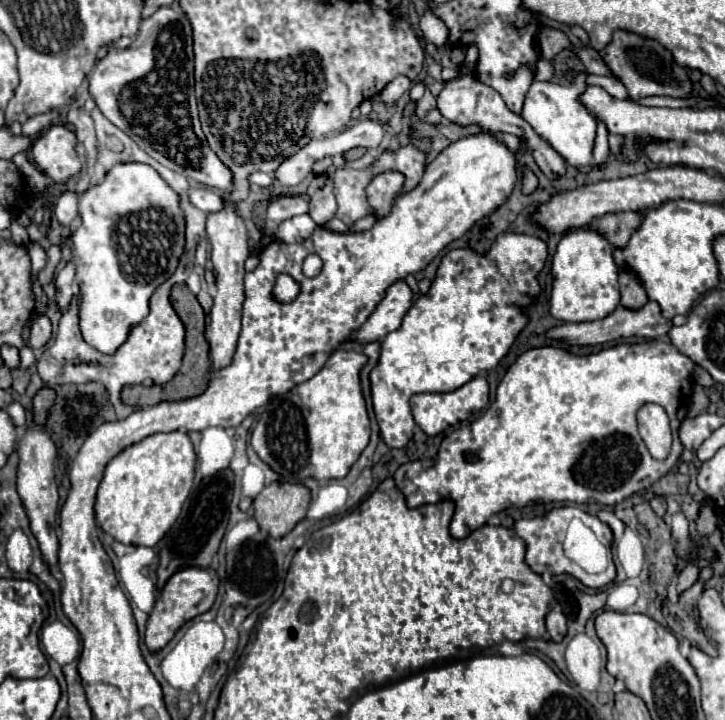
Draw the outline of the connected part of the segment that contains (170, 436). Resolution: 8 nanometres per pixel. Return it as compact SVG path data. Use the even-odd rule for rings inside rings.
M186 432L152 434L114 456L100 482L94 516L114 540L132 546L154 546L176 522L194 480L196 454Z

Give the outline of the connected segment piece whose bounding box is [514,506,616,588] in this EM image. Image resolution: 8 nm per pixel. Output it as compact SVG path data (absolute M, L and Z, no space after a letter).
M562 506L562 508L554 508L550 510L546 516L540 516L540 518L530 518L530 520L518 520L514 524L514 530L516 534L526 542L526 564L536 572L536 574L572 574L576 576L584 586L588 588L602 588L606 584L610 584L614 578L616 578L616 566L608 566L606 572L602 574L588 574L584 572L578 564L574 564L572 560L568 560L562 552L562 542L564 542L564 534L566 534L566 528L568 528L568 522L572 518L584 518L585 525L592 529L592 532L596 534L596 538L600 542L604 542L606 548L610 550L610 545L612 544L612 530L608 524L602 524L598 516L590 516L586 512L582 512L580 508L576 506Z

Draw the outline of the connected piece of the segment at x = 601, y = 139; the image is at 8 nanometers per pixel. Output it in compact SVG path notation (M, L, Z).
M598 122L598 134L596 134L596 146L594 146L594 164L604 166L610 158L608 150L608 130L602 122Z

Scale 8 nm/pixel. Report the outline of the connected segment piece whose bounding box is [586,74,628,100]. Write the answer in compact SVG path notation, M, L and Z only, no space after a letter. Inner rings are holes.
M590 74L586 82L588 82L588 84L602 86L602 88L604 88L610 96L614 96L614 98L628 100L628 92L626 92L624 84L622 84L618 78L614 78L614 76L594 76L594 74Z

